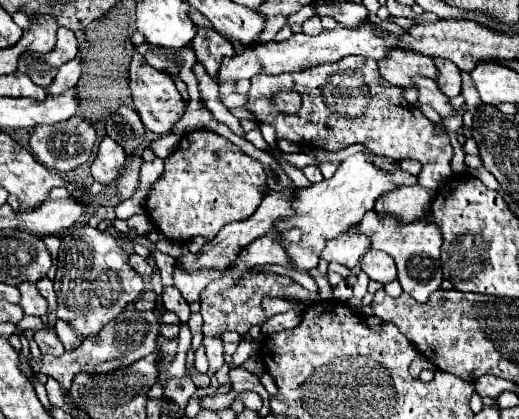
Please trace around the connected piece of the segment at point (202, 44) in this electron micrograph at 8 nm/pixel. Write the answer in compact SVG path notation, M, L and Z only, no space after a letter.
M197 27L197 35L191 43L195 55L199 61L203 61L207 73L215 79L215 73L219 69L219 61L223 57L229 57L231 53L235 53L232 44L219 33L213 33L213 29L205 29L205 27Z

